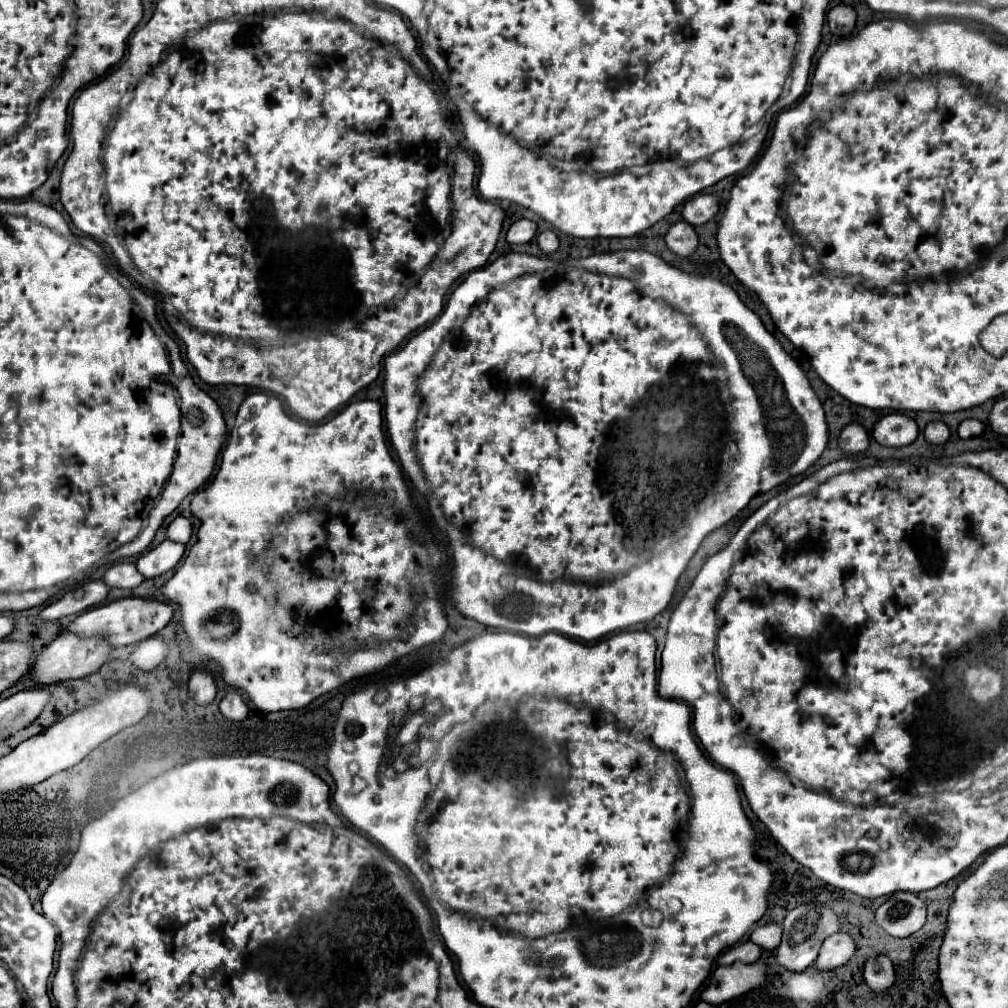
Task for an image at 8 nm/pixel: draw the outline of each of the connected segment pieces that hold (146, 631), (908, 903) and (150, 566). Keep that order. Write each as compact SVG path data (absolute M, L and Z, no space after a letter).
M124 597L118 601L110 601L106 605L94 607L90 611L84 611L66 627L66 631L78 633L78 635L106 635L114 647L120 647L120 645L130 645L158 633L172 619L172 615L174 615L174 609L170 603L164 603L158 599L146 599L146 597Z
M894 893L876 909L876 923L892 937L908 937L926 921L926 905L914 893Z
M166 539L160 545L156 545L154 549L146 551L144 555L140 555L140 559L136 561L136 567L146 579L158 577L158 575L162 575L162 573L166 573L166 571L176 567L176 563L184 555L184 549L186 549L186 545Z

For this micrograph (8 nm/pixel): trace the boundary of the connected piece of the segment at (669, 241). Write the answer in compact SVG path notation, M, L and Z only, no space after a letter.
M676 223L668 229L666 237L664 237L666 245L680 257L688 257L694 253L696 245L698 245L698 237L694 233L694 227L688 223Z

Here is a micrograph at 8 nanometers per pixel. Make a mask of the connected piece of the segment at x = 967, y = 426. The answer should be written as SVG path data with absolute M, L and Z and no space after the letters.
M964 419L958 427L958 435L960 439L972 439L972 437L978 437L984 431L984 427L986 425L978 419Z

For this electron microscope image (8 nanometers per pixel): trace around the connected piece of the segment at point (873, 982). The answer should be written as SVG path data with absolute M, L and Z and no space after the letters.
M886 955L870 957L864 965L864 979L872 991L884 991L894 983L894 967Z

